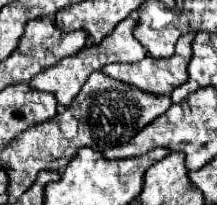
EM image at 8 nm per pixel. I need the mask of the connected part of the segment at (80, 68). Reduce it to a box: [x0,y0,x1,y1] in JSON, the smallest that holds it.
[31,16,147,106]

